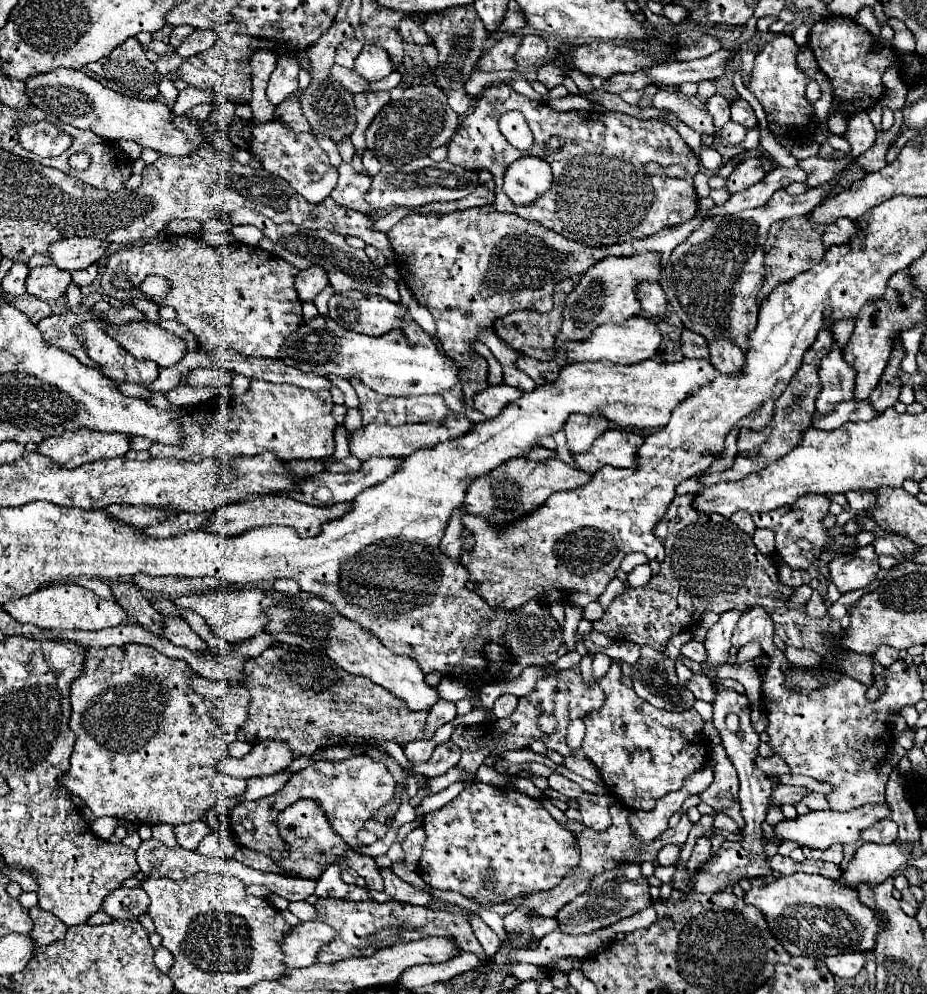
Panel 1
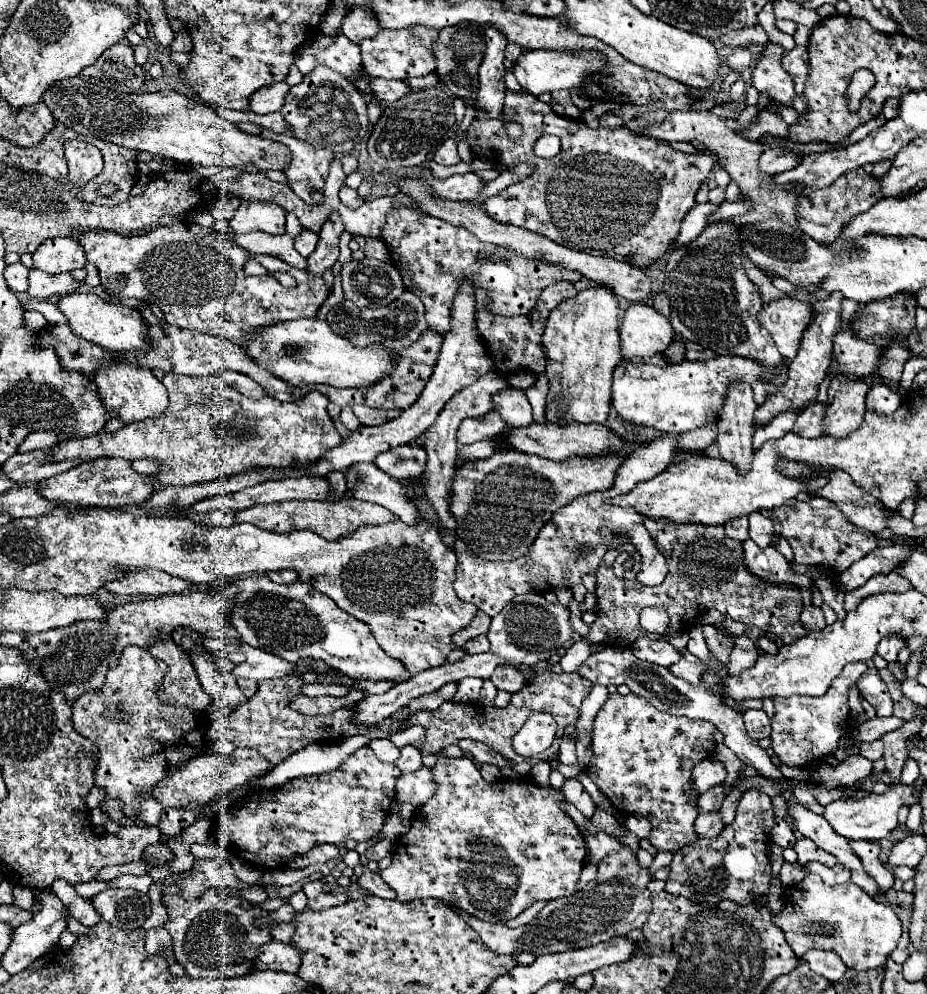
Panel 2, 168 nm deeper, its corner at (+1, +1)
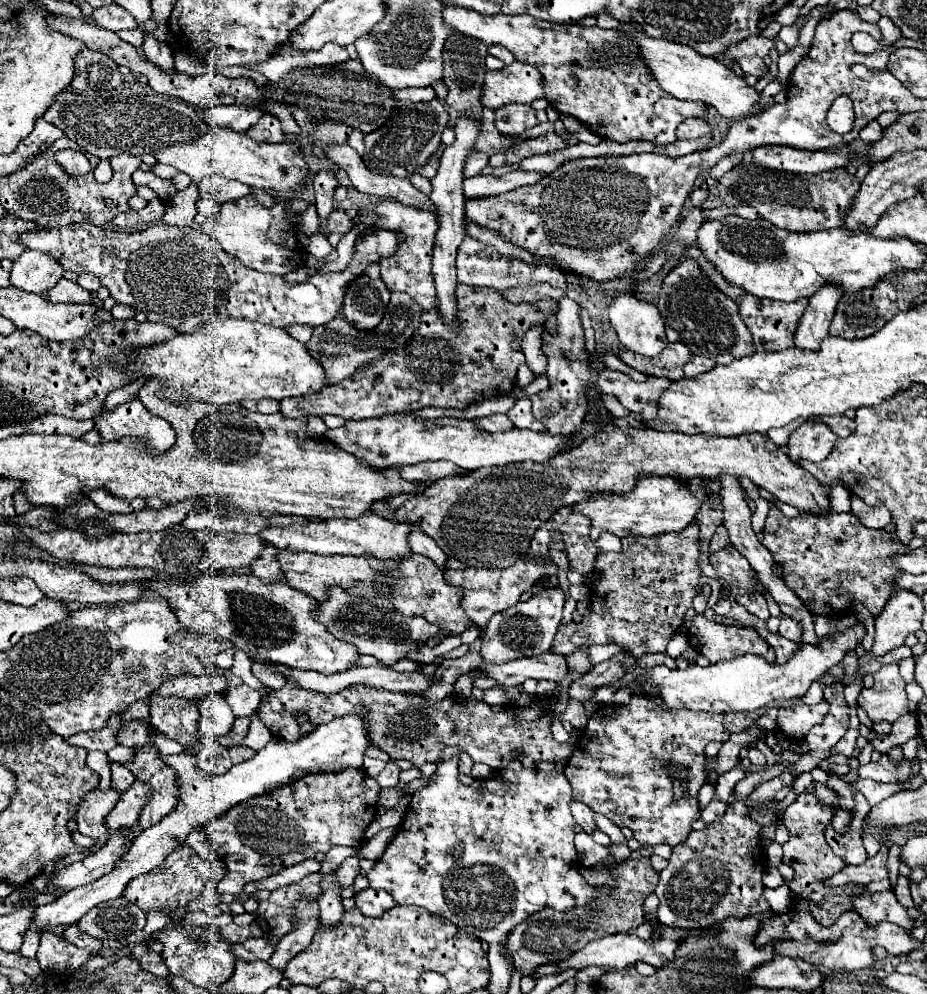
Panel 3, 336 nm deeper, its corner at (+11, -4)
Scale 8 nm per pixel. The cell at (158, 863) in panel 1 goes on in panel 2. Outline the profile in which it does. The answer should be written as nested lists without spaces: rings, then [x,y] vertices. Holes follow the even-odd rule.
[[[162,844],[146,848],[144,856],[150,856],[150,866],[164,866],[166,862],[170,862],[174,858],[174,856],[170,856],[170,852],[166,852],[166,848],[162,848]]]

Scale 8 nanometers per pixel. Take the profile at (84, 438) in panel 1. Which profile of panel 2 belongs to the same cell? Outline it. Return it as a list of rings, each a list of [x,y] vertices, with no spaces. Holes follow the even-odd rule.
[[[50,448],[26,452],[26,454],[14,454],[2,464],[2,472],[14,484],[28,484],[28,482],[40,482],[56,474],[68,472],[70,468],[82,462],[82,460],[66,460],[62,464],[46,464],[46,452],[50,452]]]

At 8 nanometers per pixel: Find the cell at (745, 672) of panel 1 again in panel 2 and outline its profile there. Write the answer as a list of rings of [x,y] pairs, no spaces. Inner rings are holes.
[[[716,624],[716,630],[722,632],[722,634],[728,634],[734,640],[734,646],[730,650],[728,670],[734,672],[734,674],[738,674],[738,672],[744,672],[746,668],[752,668],[754,660],[758,658],[758,648],[754,646],[754,642],[746,634],[740,634],[740,636],[730,634],[722,624]]]

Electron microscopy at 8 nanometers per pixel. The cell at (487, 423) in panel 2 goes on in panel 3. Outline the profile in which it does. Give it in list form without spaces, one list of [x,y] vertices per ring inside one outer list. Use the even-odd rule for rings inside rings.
[[[488,415],[488,417],[480,417],[474,419],[478,429],[484,429],[488,433],[496,433],[496,431],[508,431],[512,429],[512,423],[508,421],[506,415]]]

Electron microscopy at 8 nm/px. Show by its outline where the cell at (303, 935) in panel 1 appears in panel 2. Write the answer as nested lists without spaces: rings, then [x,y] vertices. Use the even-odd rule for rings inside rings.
[[[262,944],[254,960],[254,970],[274,970],[274,972],[298,972],[300,952],[292,944]]]

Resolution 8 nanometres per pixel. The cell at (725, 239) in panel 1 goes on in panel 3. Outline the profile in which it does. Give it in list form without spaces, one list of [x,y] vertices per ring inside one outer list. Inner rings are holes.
[[[682,259],[666,277],[660,289],[658,299],[658,311],[662,315],[662,321],[666,325],[668,341],[680,341],[692,349],[696,355],[722,355],[730,353],[734,359],[744,357],[754,351],[752,335],[748,333],[748,327],[744,325],[738,305],[734,299],[724,295],[700,269],[700,265],[694,259]]]

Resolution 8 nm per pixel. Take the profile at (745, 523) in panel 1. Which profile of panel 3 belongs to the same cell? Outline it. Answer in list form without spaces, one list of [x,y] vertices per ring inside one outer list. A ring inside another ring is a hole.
[[[720,525],[720,527],[716,529],[716,533],[712,535],[712,539],[710,539],[710,551],[720,551],[720,549],[724,549],[726,545],[730,545],[730,541],[728,541],[728,531],[724,529],[724,525]]]

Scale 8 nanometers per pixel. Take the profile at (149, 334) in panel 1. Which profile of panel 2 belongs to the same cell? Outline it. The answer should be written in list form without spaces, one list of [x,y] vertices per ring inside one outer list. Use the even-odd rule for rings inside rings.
[[[80,292],[60,296],[60,298],[56,298],[54,304],[68,318],[70,330],[76,336],[80,336],[92,344],[98,344],[102,348],[116,350],[116,352],[128,352],[130,348],[138,350],[138,348],[146,346],[146,338],[144,338],[146,322],[142,320],[140,312],[134,308],[128,308],[122,304],[112,304],[104,298],[100,298],[98,294],[80,294]]]

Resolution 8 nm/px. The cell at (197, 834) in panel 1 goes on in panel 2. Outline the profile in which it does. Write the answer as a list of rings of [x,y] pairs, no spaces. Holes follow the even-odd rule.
[[[166,808],[160,816],[160,822],[158,822],[158,830],[162,836],[176,836],[180,834],[182,830],[186,830],[188,826],[192,826],[196,820],[196,814],[186,810],[184,808]]]

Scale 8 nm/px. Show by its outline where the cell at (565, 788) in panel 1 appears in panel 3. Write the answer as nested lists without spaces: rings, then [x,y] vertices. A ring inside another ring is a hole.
[[[570,801],[570,809],[572,809],[572,815],[574,815],[576,823],[586,833],[592,833],[596,829],[596,823],[594,823],[594,817],[592,817],[592,809],[588,809],[588,805],[578,803],[578,801]]]

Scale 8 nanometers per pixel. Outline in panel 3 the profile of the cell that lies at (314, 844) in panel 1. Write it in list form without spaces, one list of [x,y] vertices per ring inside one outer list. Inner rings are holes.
[[[368,887],[360,893],[356,893],[356,907],[368,917],[380,917],[392,905],[396,905],[396,901],[384,891],[376,891],[376,889]]]

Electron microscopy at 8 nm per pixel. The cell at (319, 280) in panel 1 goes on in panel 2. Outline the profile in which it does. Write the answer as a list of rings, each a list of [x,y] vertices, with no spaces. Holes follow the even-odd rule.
[[[330,212],[328,220],[320,230],[320,240],[316,250],[308,256],[308,272],[314,276],[322,276],[324,270],[332,268],[338,260],[338,238],[344,232],[344,222],[338,212]]]

